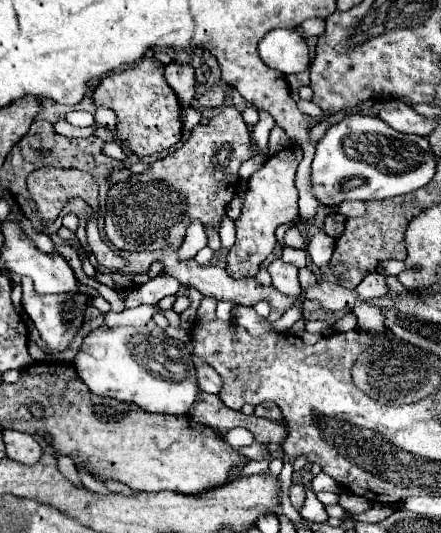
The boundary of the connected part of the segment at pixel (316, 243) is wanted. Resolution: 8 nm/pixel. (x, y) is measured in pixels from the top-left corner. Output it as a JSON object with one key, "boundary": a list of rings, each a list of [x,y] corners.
{"boundary":[[[302,219],[302,225],[306,227],[306,253],[312,259],[314,265],[324,267],[330,263],[332,251],[334,251],[334,239],[328,237],[320,227],[316,227],[314,219]]]}

